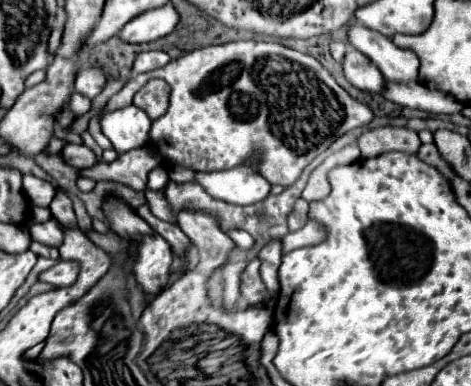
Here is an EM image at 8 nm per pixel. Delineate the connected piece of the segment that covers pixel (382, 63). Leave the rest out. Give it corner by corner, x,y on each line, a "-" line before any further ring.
352,24
348,30
348,42
366,54
382,72
386,82
414,84
418,82
418,58
410,50
396,48
390,38

